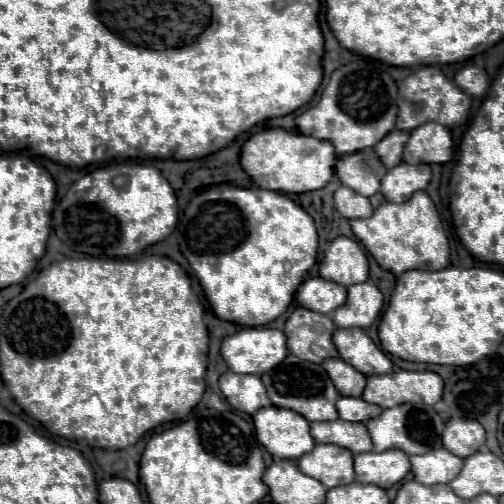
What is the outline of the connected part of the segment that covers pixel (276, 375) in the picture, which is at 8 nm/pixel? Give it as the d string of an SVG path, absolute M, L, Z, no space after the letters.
M289 354L277 368L265 372L261 376L261 380L263 380L265 388L267 388L269 400L279 408L293 410L293 412L301 414L309 422L337 420L339 418L337 408L335 408L335 402L337 402L339 394L337 394L333 382L329 380L327 372L319 364L311 364L311 362L305 362L305 360Z

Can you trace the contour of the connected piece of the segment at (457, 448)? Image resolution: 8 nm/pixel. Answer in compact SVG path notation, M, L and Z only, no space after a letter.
M453 418L447 422L443 430L443 446L457 454L459 458L467 458L475 454L479 446L485 444L485 430L477 420L471 418Z

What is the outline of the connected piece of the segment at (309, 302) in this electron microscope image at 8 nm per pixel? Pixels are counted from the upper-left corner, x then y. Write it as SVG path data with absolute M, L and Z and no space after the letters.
M321 276L305 280L295 294L295 302L299 306L305 306L307 310L321 314L331 314L337 306L345 302L345 298L347 298L345 286L329 282Z

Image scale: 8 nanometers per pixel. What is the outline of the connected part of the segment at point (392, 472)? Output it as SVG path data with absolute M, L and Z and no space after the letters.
M401 450L385 452L365 452L355 456L355 474L359 484L375 484L381 488L391 488L401 482L411 470L409 456Z

